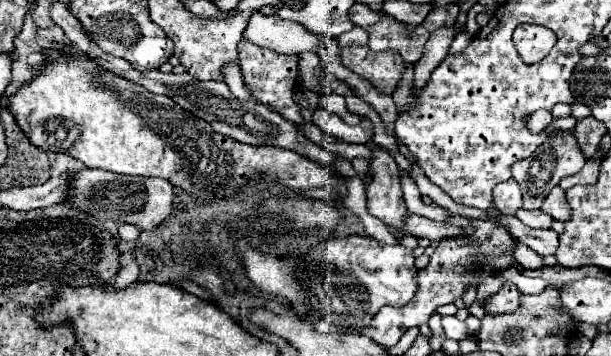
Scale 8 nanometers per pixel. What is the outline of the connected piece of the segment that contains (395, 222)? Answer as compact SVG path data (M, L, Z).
M375 146L371 150L371 172L373 180L367 186L367 210L381 222L401 228L403 216L407 214L401 188L401 168L387 148Z

